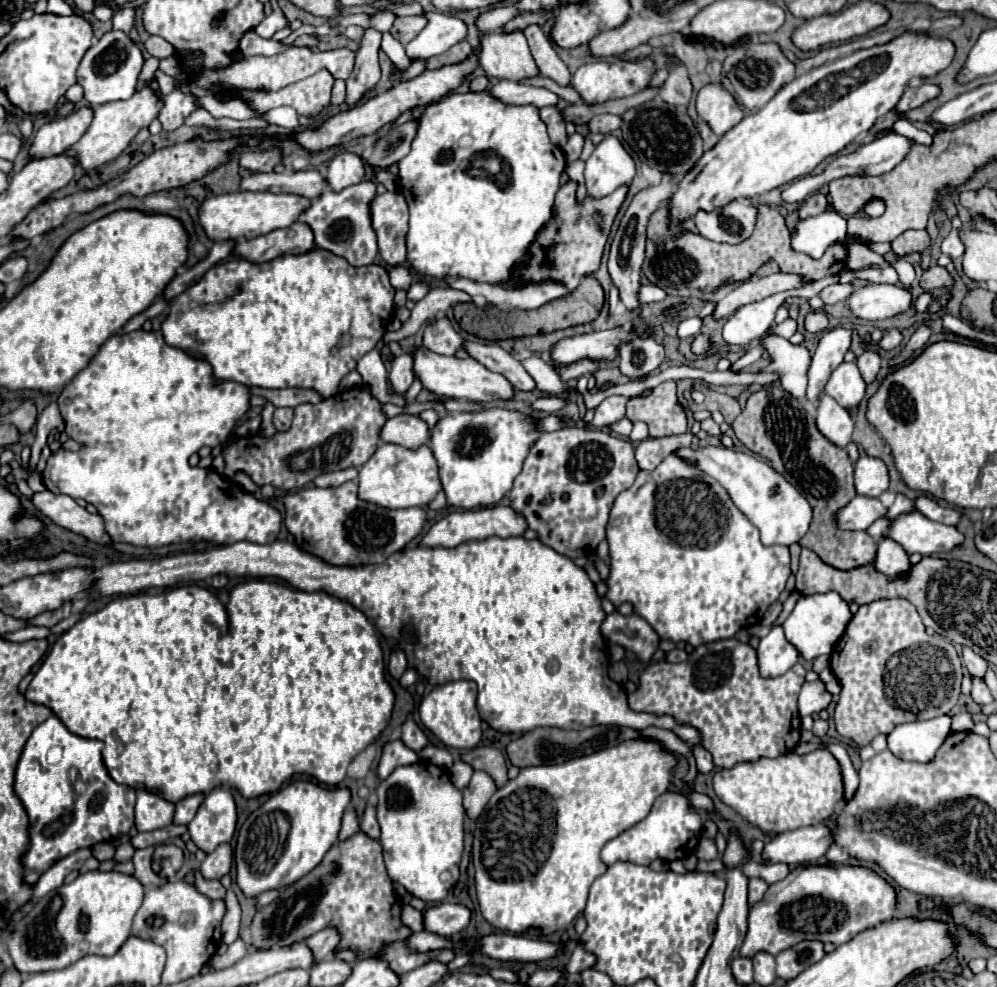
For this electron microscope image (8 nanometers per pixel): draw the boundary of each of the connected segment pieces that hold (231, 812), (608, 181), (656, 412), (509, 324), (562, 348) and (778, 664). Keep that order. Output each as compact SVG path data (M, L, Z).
M213 788L203 804L199 806L195 818L189 822L191 840L205 850L213 852L221 842L231 842L237 828L237 806L231 790Z
M605 136L585 162L587 194L601 198L635 176L635 160L615 136Z
M673 380L659 384L649 396L629 398L625 416L631 422L643 420L649 426L651 438L687 432L687 412L679 404L677 384Z
M587 276L579 284L579 288L575 288L573 292L569 292L563 298L547 302L545 306L541 306L537 310L507 310L507 312L503 312L503 310L499 310L495 306L483 306L483 308L479 308L473 302L457 304L457 306L453 306L453 310L455 310L455 320L459 322L459 326L465 332L495 342L495 340L505 340L505 338L533 336L533 334L555 332L555 330L561 330L561 328L577 326L577 324L587 324L587 322L591 322L591 320L597 318L603 302L605 302L605 298L603 298L601 284L593 276Z
M615 328L615 330L603 330L603 332L583 334L575 338L565 338L555 344L555 348L551 350L551 356L555 360L555 366L567 366L581 358L611 360L617 354L617 346L613 344L613 340L621 338L621 342L629 342L633 336L635 332L631 330Z
M775 608L769 612L769 616L765 618L765 624L771 626L771 630L765 638L761 638L757 646L759 670L763 678L781 676L799 660L799 652L793 644L787 642L783 626L779 624L775 626L775 620L779 618L779 614L781 614L781 608Z

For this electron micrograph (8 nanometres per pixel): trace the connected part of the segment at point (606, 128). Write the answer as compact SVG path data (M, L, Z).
M599 114L599 116L593 116L591 118L589 128L591 128L591 132L611 134L613 130L621 128L621 124L623 124L623 118L621 116L615 116L615 114Z

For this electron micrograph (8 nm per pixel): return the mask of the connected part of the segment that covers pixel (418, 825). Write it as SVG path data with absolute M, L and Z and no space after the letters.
M421 760L417 764L399 766L385 780L381 780L377 786L377 800L377 820L381 826L379 842L383 846L383 858L389 876L405 886L409 894L425 902L441 902L459 880L465 822L463 794L453 786L447 770Z

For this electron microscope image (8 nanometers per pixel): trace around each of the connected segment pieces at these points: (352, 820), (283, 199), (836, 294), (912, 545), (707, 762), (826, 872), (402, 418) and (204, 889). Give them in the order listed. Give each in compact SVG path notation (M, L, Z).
M347 806L345 814L343 814L343 826L341 826L341 832L339 832L339 840L347 840L359 830L361 828L359 828L359 818L357 818L357 812L355 812L355 806Z
M235 192L207 198L199 208L199 220L207 236L215 242L219 240L237 240L237 238L255 238L277 228L287 228L297 222L303 208L311 200L295 194L273 194L273 192Z
M833 284L833 286L827 286L819 292L819 296L823 298L825 304L837 304L837 302L845 302L847 296L851 296L851 292L855 292L855 286L853 284Z
M921 512L901 514L897 520L893 520L887 536L897 540L905 552L919 552L921 556L947 554L965 542L963 532L959 532L955 526L927 520Z
M695 746L695 748L693 748L693 756L695 756L695 762L697 762L697 770L699 770L701 774L713 772L715 764L713 764L711 752L707 752L707 750L701 748L701 746Z
M797 866L781 882L765 892L765 898L749 910L749 930L741 956L757 952L779 954L803 940L833 942L835 946L855 938L859 932L891 920L897 908L895 888L865 866Z
M401 412L393 418L387 418L379 438L381 442L393 442L405 448L419 448L421 444L429 442L429 428L419 416Z
M195 870L193 874L195 874L193 886L195 886L201 894L205 894L205 896L209 896L209 898L223 898L223 896L225 896L225 888L221 886L219 880L205 880L199 870Z

